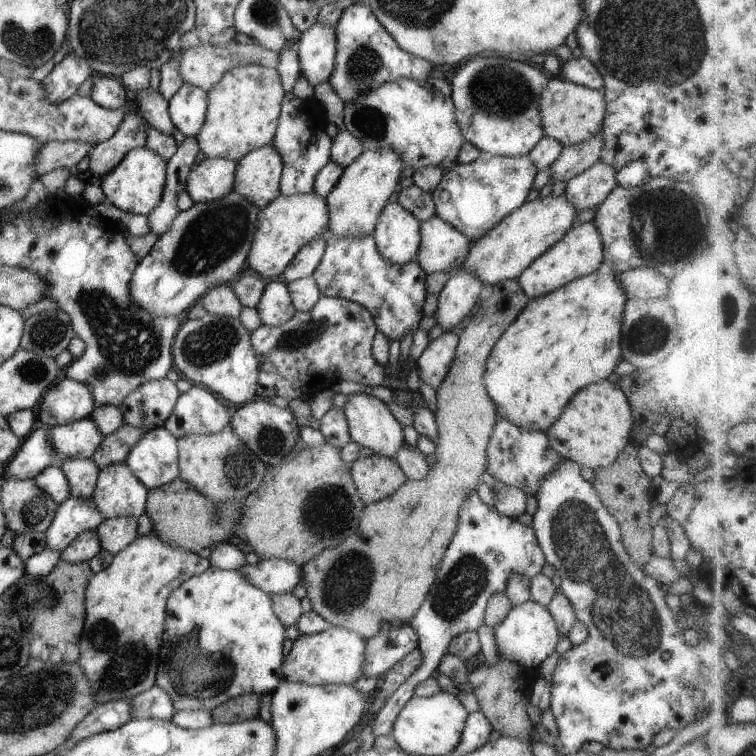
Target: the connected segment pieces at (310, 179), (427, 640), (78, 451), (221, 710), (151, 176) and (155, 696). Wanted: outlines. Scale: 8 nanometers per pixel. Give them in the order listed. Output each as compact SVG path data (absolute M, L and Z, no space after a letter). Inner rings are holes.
M292 91L285 93L276 136L272 142L282 156L283 171L279 184L282 195L310 194L314 190L314 178L318 170L330 161L333 140L326 134L328 122L316 99L299 100Z
M470 492L460 506L456 532L448 544L436 580L409 625L416 632L417 647L422 652L422 664L390 694L372 722L372 734L384 736L391 732L396 717L414 695L416 684L432 677L440 660L448 653L450 640L462 632L477 631L484 624L484 612L493 594L504 593L508 578L516 572L532 578L542 572L547 560L534 528L525 526L517 519L500 514L478 496Z
M92 418L50 427L50 442L56 456L89 459L105 436Z
M243 694L227 700L210 711L215 723L234 723L250 718L258 718L261 696L257 694Z
M148 147L134 148L106 176L98 182L106 196L106 202L116 208L148 216L156 204L160 202L167 176L167 166L163 156Z
M154 685L135 696L130 704L130 716L141 719L162 719L170 721L177 710L168 696L168 692Z

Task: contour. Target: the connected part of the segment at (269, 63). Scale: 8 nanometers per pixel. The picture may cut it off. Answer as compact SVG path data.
M232 40L231 44L224 46L214 46L212 44L190 47L184 50L180 55L179 74L182 76L184 83L190 83L194 86L209 91L214 84L218 84L224 72L236 68L236 65L259 64L260 66L276 68L279 65L280 55L272 50L266 50L263 45L254 43L253 45L245 45Z

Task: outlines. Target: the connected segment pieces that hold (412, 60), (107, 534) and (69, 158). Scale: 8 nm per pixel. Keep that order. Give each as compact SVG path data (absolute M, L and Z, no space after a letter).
M367 2L354 3L342 12L336 23L336 58L334 72L328 82L337 96L345 103L352 102L360 92L370 92L372 87L383 82L392 82L396 78L408 80L426 80L432 64L430 61L414 56L402 50L398 43L372 14Z
M117 516L104 519L98 528L102 548L115 555L126 548L138 536L138 519L132 516Z
M50 141L40 145L40 152L36 158L36 174L41 177L55 168L72 168L82 158L88 156L92 144L72 141Z

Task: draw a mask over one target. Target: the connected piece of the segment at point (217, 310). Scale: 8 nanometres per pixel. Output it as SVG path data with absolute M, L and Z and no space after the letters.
M221 284L211 288L201 298L200 303L208 314L221 317L239 318L243 306L234 289L228 284Z

